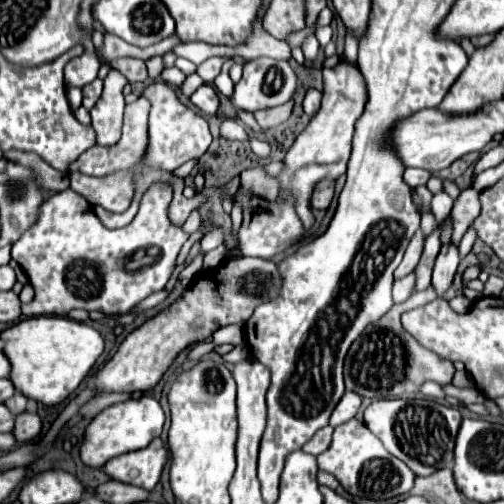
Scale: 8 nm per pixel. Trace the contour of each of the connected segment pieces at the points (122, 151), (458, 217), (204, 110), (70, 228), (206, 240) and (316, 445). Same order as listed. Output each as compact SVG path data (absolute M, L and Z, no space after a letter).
M138 97L138 101L126 105L124 111L124 127L122 127L122 139L114 147L90 147L90 151L84 151L74 165L70 165L68 173L84 173L84 175L110 175L114 171L128 171L130 167L138 167L142 163L142 155L146 155L146 143L148 143L148 111L150 103L144 97Z
M474 187L470 189L464 189L458 199L454 201L454 207L450 211L450 221L452 221L452 227L454 227L454 233L452 233L452 241L454 245L460 243L462 235L466 233L466 229L470 227L470 223L480 215L480 199L478 199L478 191Z
M202 85L190 95L192 105L202 113L202 115L216 115L218 111L218 95L212 85Z
M158 181L142 195L140 209L130 225L122 229L108 229L100 223L100 219L90 209L84 197L80 197L72 189L54 193L48 201L42 203L36 225L24 231L20 241L16 241L12 247L12 259L26 269L28 279L34 285L34 299L28 305L26 303L22 305L22 315L66 317L72 309L86 309L86 311L96 309L110 315L124 315L148 295L162 291L176 267L176 257L182 245L188 241L188 235L180 227L174 227L170 223L166 215L168 203L170 203L170 185Z
M212 227L212 229L202 237L202 241L200 241L204 253L216 249L220 243L224 243L224 229L222 229L222 227Z
M326 425L326 427L322 427L322 429L318 429L316 433L314 433L314 437L308 441L308 443L304 443L304 451L306 453L312 453L312 455L320 455L322 451L326 451L328 447L330 447L330 441L332 441L332 427L330 425Z

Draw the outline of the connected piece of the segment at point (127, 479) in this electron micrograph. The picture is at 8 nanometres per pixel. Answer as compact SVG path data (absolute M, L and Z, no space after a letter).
M154 439L148 447L124 453L110 459L102 471L120 483L136 485L146 491L152 491L160 481L160 473L168 461L168 449L160 439Z

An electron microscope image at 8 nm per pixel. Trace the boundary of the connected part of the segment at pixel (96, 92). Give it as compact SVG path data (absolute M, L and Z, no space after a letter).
M96 79L94 83L88 83L88 85L82 89L82 105L90 111L90 109L96 105L96 101L100 99L100 95L102 95L102 81Z

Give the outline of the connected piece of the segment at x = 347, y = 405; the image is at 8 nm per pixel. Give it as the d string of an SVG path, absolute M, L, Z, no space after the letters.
M346 391L346 393L342 395L340 403L336 405L336 409L332 411L330 425L332 425L332 427L338 427L338 425L342 425L344 421L352 419L352 417L356 415L358 407L360 407L360 401L362 401L362 399L360 399L358 393L354 393L354 391Z

